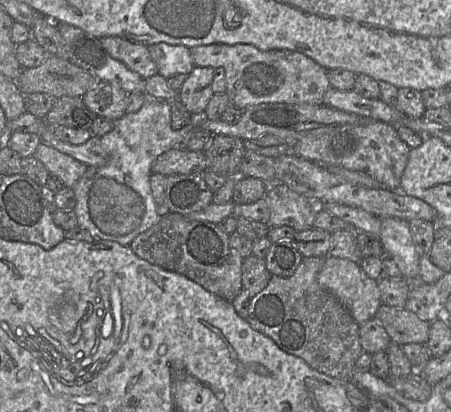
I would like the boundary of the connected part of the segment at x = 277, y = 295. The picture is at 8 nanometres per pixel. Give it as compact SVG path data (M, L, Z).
M303 257L289 277L271 275L267 286L251 298L246 321L260 333L270 337L281 350L302 358L311 368L332 378L351 379L354 365L364 352L359 338L360 325L336 296L322 288L317 276L325 257Z

